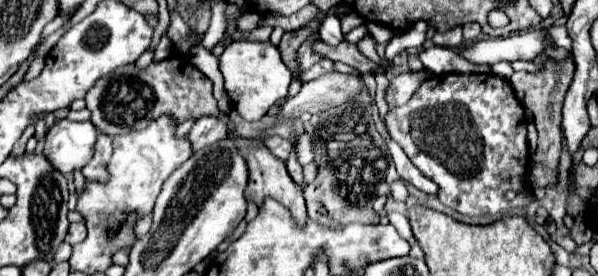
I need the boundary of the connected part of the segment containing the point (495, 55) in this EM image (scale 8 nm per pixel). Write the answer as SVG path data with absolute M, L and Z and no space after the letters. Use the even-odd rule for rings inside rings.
M552 25L548 29L534 29L516 33L510 37L482 39L470 47L460 49L460 55L474 63L494 65L498 61L532 61L542 55L548 47L564 48L571 51L572 39L564 25Z

